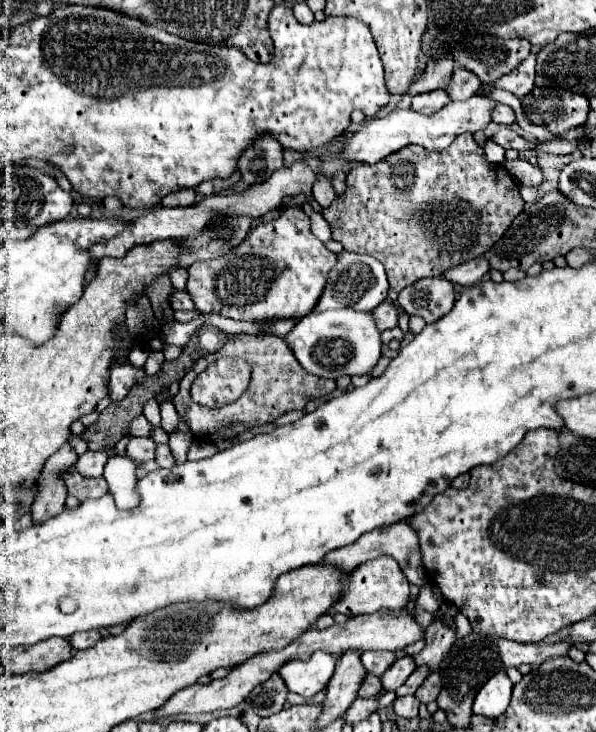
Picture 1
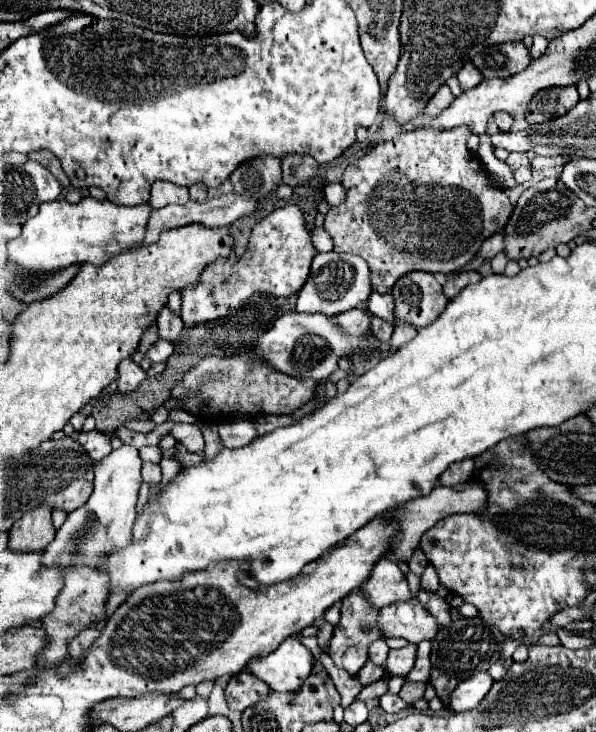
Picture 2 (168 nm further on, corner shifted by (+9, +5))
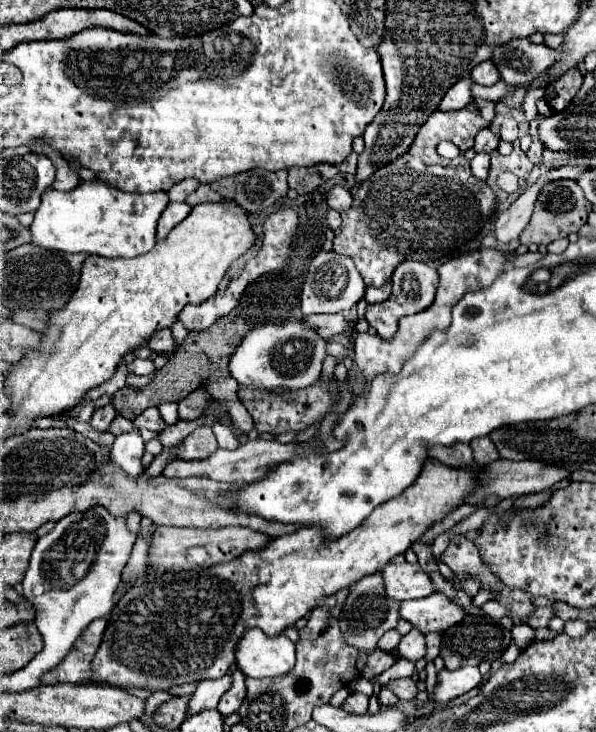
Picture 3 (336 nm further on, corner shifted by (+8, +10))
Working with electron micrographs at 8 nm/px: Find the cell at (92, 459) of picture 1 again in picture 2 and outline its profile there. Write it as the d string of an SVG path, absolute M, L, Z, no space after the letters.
M82 431L76 435L76 441L82 443L82 447L88 451L88 455L94 461L100 461L102 457L106 457L112 451L110 439L112 439L112 435L104 435L102 431L88 431L88 433Z

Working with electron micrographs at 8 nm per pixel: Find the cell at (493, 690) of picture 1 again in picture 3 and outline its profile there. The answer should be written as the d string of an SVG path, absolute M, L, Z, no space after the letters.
M463 666L461 670L443 670L437 674L437 686L435 686L435 702L445 704L461 694L471 692L473 688L481 686L481 672L477 666Z

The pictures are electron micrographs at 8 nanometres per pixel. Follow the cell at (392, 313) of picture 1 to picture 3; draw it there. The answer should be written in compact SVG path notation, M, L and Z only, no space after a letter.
M317 314L317 316L305 316L305 322L313 326L323 338L333 338L345 332L347 318L345 314Z

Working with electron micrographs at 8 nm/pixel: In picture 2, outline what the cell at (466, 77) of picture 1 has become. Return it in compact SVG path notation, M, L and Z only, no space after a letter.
M466 63L466 65L458 71L456 77L458 77L458 81L460 81L460 85L462 85L464 91L480 85L482 79L484 79L484 77L480 75L480 71L476 71L476 67L472 67L472 63Z

